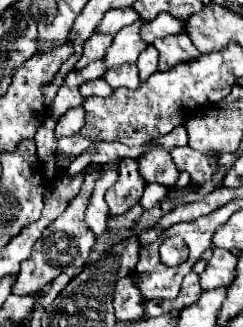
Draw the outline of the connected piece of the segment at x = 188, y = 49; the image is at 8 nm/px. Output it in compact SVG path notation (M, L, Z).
M180 34L180 36L164 36L164 38L156 40L152 46L160 54L158 70L174 68L182 60L196 58L200 54L200 52L196 52L196 46L192 44L192 40L186 34Z

